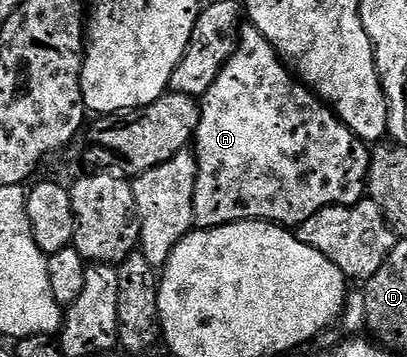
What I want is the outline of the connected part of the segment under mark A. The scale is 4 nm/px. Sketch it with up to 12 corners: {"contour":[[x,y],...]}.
{"contour":[[250,25],[201,96],[200,228],[298,228],[372,148]]}

